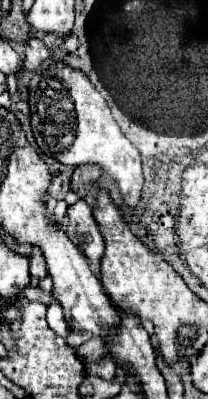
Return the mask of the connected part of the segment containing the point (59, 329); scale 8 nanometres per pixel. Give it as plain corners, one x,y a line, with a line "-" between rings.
52,300
52,304
48,306
48,326
58,334
58,336
62,336
62,338
66,338
68,336
68,324
66,324
66,320
64,320
64,314
62,314
62,306
56,302
56,300

